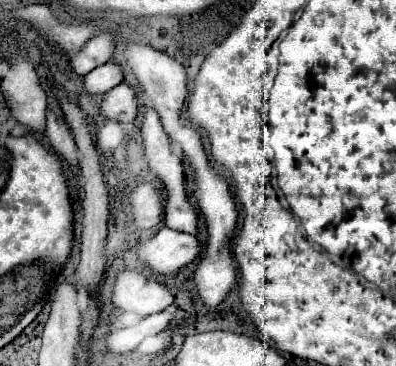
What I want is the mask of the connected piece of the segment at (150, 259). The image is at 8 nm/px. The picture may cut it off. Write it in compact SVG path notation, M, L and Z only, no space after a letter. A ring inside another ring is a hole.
M162 227L150 241L138 247L138 259L154 273L172 275L200 255L196 235Z

